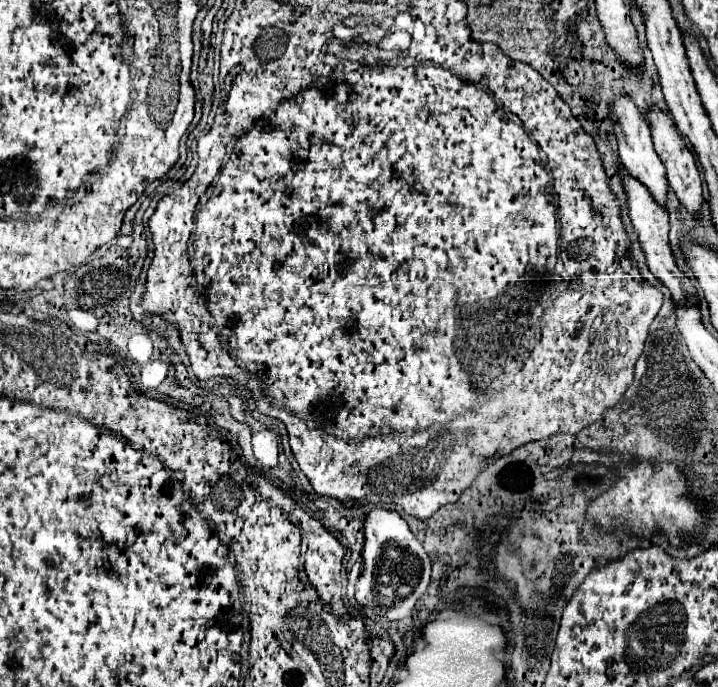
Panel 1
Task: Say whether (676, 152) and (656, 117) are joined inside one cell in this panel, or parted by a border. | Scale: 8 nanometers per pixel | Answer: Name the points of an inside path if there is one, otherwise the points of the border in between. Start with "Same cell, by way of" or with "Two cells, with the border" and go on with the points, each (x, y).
Same cell, by way of (665, 135)

